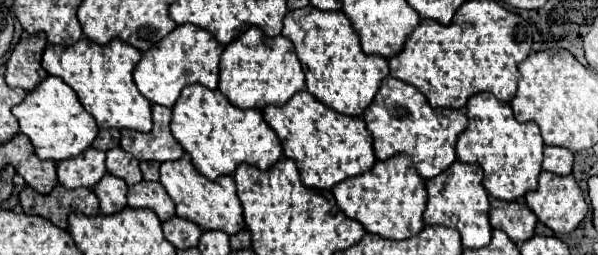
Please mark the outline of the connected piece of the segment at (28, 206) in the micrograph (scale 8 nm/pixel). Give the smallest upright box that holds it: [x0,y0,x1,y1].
[20,185,100,229]

